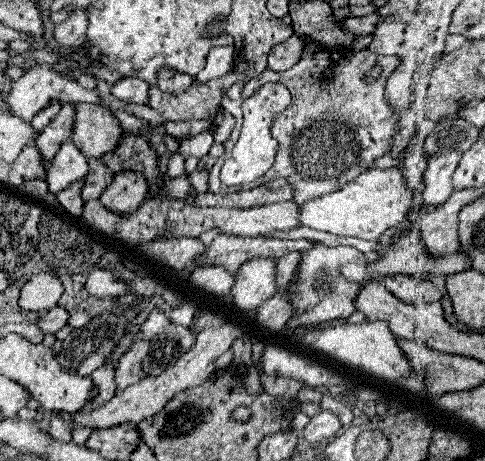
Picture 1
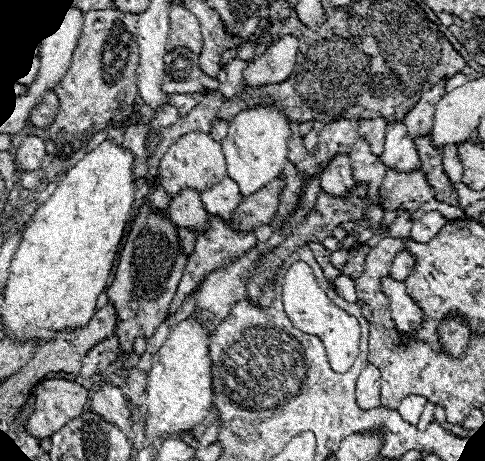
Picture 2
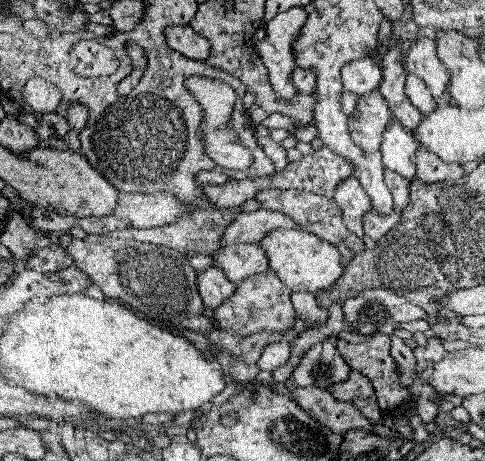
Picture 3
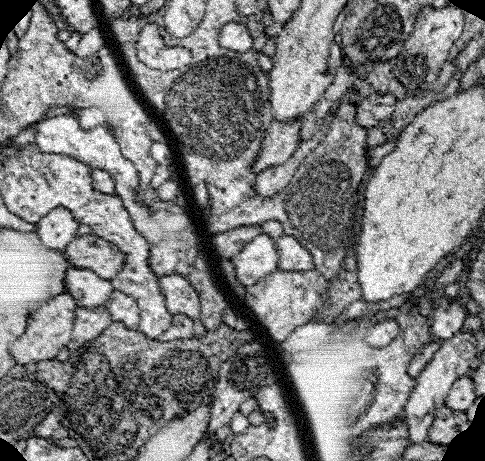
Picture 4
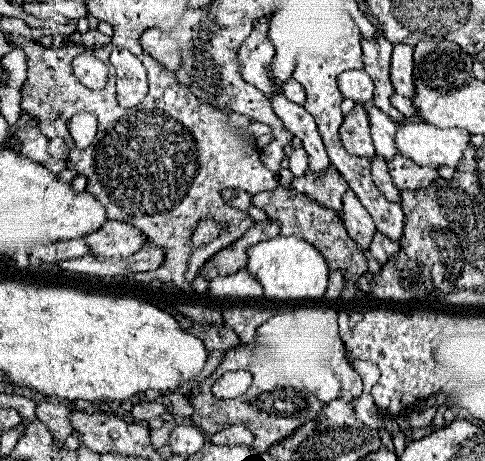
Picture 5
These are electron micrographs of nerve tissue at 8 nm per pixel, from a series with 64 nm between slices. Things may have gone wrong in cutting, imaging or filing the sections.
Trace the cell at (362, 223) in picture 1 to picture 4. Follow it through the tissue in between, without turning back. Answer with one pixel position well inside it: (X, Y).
(308, 58)

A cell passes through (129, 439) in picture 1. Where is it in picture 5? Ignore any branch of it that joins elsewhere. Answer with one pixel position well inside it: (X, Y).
(317, 451)

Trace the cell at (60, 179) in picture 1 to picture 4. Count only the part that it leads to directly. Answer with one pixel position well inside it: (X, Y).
(90, 291)

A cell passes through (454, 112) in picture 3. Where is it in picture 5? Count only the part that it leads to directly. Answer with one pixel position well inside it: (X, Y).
(424, 145)

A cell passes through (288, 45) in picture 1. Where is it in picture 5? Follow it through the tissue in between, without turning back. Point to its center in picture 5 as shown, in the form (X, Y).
(157, 44)

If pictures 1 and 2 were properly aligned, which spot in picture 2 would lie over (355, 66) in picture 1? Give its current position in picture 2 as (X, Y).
(322, 439)

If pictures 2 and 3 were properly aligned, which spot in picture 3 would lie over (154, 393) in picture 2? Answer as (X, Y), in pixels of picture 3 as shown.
(53, 200)

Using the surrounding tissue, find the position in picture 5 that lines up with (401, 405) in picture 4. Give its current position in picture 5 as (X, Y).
(278, 444)

